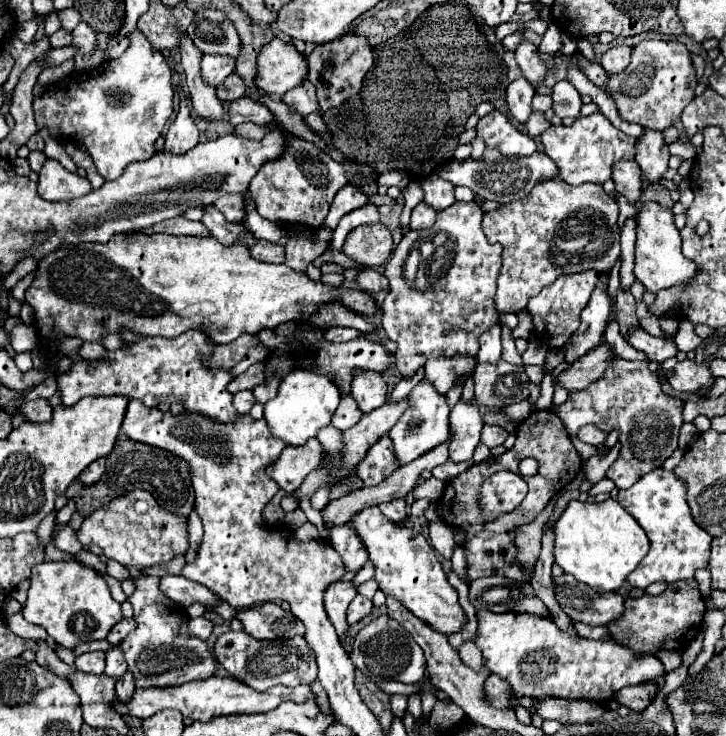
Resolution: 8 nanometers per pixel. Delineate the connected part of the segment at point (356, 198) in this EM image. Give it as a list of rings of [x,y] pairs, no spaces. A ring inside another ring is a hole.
[[[346,184],[346,186],[340,188],[338,194],[334,196],[334,202],[332,202],[332,206],[330,206],[330,212],[328,212],[324,224],[334,230],[336,224],[338,224],[338,220],[340,220],[344,214],[348,214],[348,212],[352,212],[352,210],[364,206],[364,204],[368,204],[368,198],[362,194],[362,190],[356,188],[356,186],[352,186],[352,184]]]

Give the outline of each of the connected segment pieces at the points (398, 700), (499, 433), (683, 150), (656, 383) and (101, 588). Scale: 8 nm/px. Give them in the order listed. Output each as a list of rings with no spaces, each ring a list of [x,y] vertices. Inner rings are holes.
[[[394,694],[392,698],[390,698],[390,704],[392,704],[392,712],[394,712],[394,716],[396,718],[404,718],[406,716],[406,708],[408,708],[408,704],[406,704],[408,700],[406,700],[406,696],[400,696],[400,694]]]
[[[484,426],[482,428],[482,442],[492,448],[492,446],[500,446],[504,444],[504,440],[508,438],[508,432],[500,426]]]
[[[676,141],[674,144],[670,144],[670,152],[674,156],[680,156],[682,160],[692,160],[696,156],[696,148],[694,148],[694,144],[690,141]]]
[[[616,358],[604,378],[598,378],[588,386],[588,390],[572,390],[568,400],[558,406],[558,416],[564,422],[570,436],[576,436],[580,426],[594,424],[600,430],[618,430],[620,454],[616,462],[608,468],[606,478],[610,478],[616,488],[632,486],[646,472],[660,468],[662,462],[676,450],[678,432],[684,424],[682,420],[684,400],[668,396],[662,392],[660,374],[648,370],[648,362],[628,362]]]
[[[42,562],[32,568],[28,600],[22,606],[22,616],[42,626],[50,638],[60,646],[74,650],[74,646],[92,640],[104,640],[112,626],[122,620],[120,604],[112,600],[106,580],[92,568],[70,562]],[[76,620],[82,620],[82,628],[76,628]]]

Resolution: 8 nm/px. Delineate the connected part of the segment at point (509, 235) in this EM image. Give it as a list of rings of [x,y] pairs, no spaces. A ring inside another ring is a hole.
[[[552,178],[552,180],[544,180],[540,184],[536,184],[532,188],[532,192],[522,198],[522,200],[516,200],[516,202],[510,202],[510,204],[504,204],[504,206],[498,206],[496,210],[492,212],[486,212],[484,214],[484,220],[482,220],[482,230],[488,238],[488,242],[500,242],[504,252],[502,252],[502,268],[500,268],[500,274],[498,274],[498,292],[494,296],[494,302],[496,302],[496,310],[498,314],[508,314],[508,312],[514,312],[518,314],[520,310],[526,308],[528,300],[532,296],[536,296],[544,286],[552,284],[558,276],[562,274],[576,274],[576,272],[582,272],[582,270],[596,270],[596,272],[604,272],[604,270],[610,270],[616,260],[620,258],[620,232],[618,232],[618,204],[612,196],[608,196],[600,184],[580,184],[580,186],[570,186],[566,184],[562,178]]]

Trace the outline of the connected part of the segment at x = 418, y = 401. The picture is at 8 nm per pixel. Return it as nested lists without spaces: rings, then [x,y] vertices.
[[[420,380],[412,388],[412,392],[408,394],[408,410],[404,410],[400,420],[388,432],[388,436],[394,442],[394,452],[396,452],[398,462],[402,466],[406,466],[408,462],[420,458],[428,450],[432,450],[438,444],[446,442],[450,436],[449,415],[450,408],[446,404],[446,396],[444,394],[436,394],[436,390],[432,390],[430,382]]]

